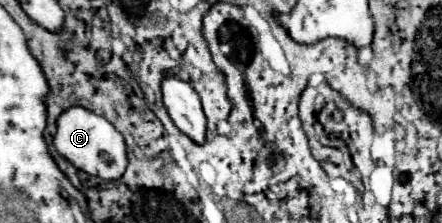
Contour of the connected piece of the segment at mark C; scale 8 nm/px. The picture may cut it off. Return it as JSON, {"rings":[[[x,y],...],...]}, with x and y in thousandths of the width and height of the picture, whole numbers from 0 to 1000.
{"rings":[[[156,480],[133,516],[120,650],[129,686],[174,758],[229,803],[269,803],[287,749],[287,677],[274,596],[238,525],[188,480]]]}

